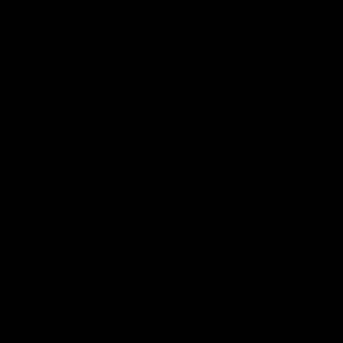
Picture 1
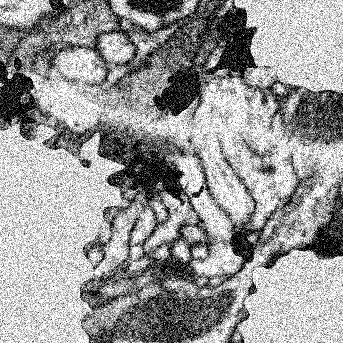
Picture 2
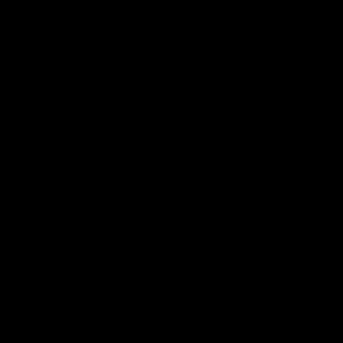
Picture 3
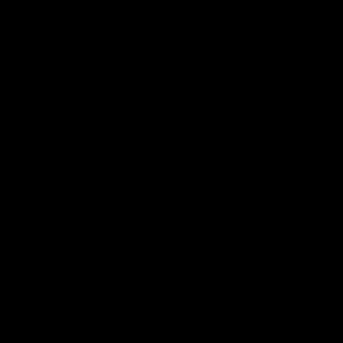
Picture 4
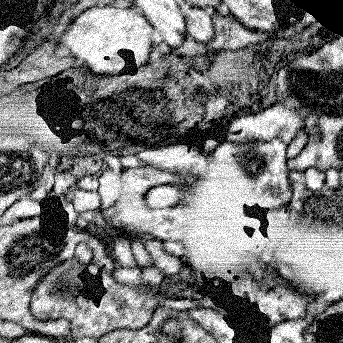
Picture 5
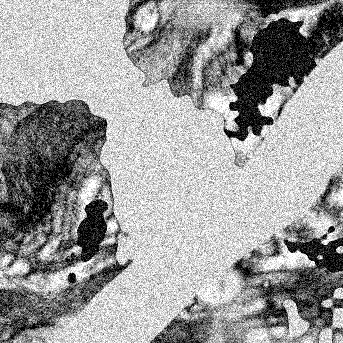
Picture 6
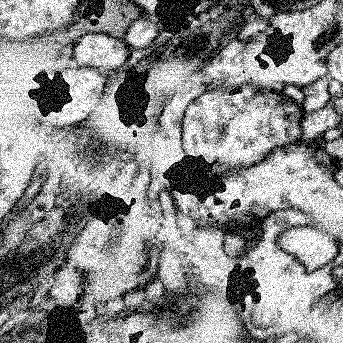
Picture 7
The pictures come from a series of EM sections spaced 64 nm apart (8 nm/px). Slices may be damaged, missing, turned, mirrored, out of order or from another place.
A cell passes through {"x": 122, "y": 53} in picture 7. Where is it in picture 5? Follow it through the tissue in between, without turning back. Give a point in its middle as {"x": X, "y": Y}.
{"x": 164, "y": 13}

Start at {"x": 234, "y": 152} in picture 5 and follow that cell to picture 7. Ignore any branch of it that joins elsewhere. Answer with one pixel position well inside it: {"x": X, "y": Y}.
{"x": 222, "y": 128}

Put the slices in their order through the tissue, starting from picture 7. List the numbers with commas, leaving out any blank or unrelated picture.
7, 6, 2, 5

